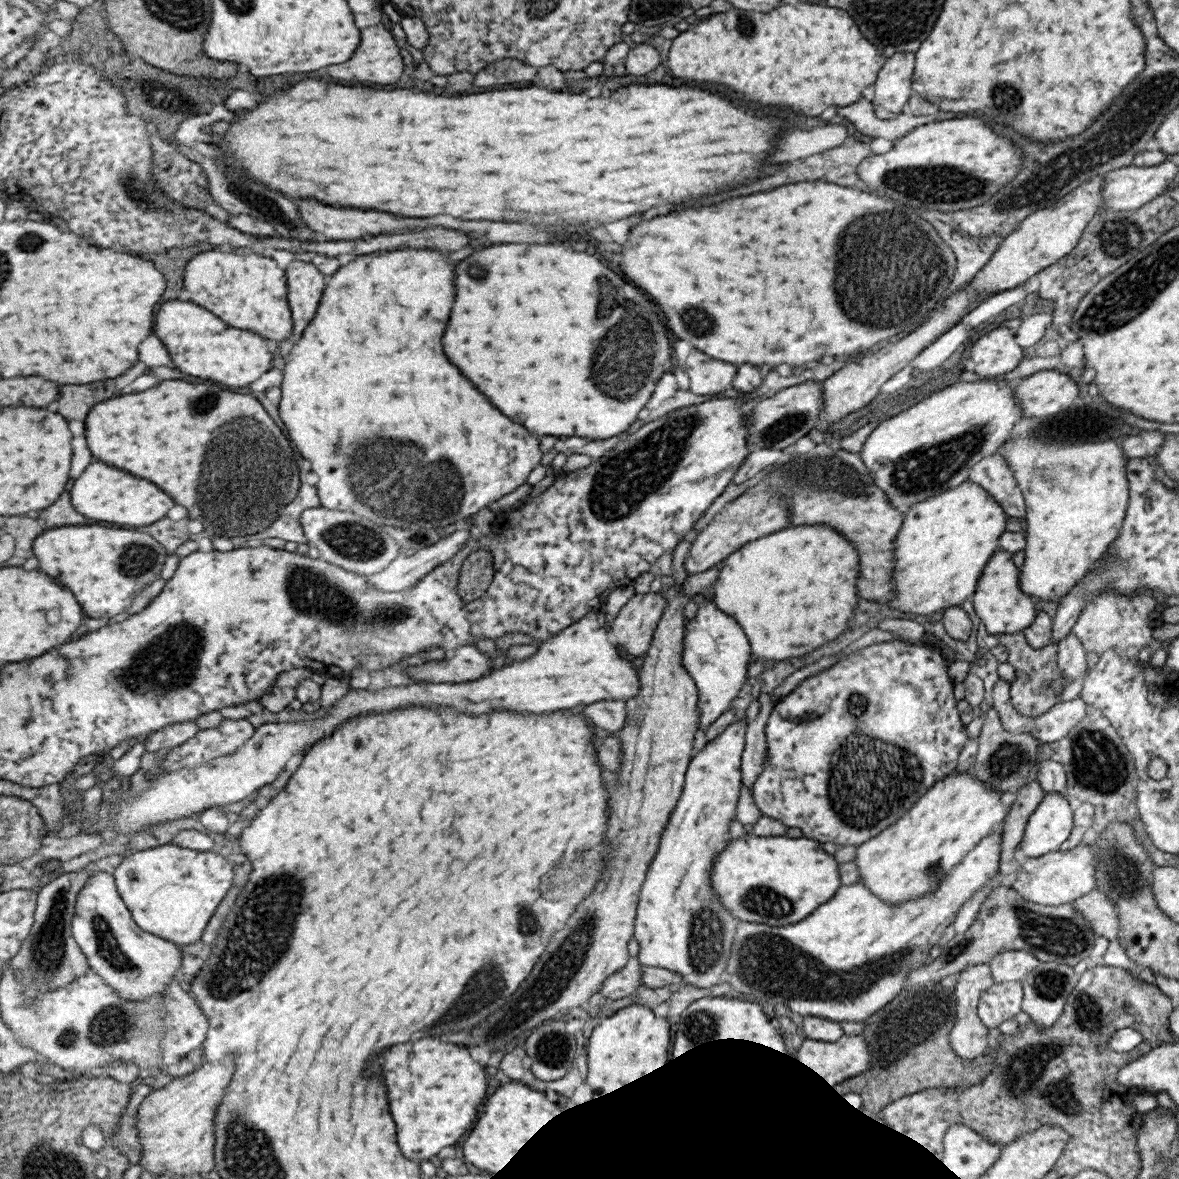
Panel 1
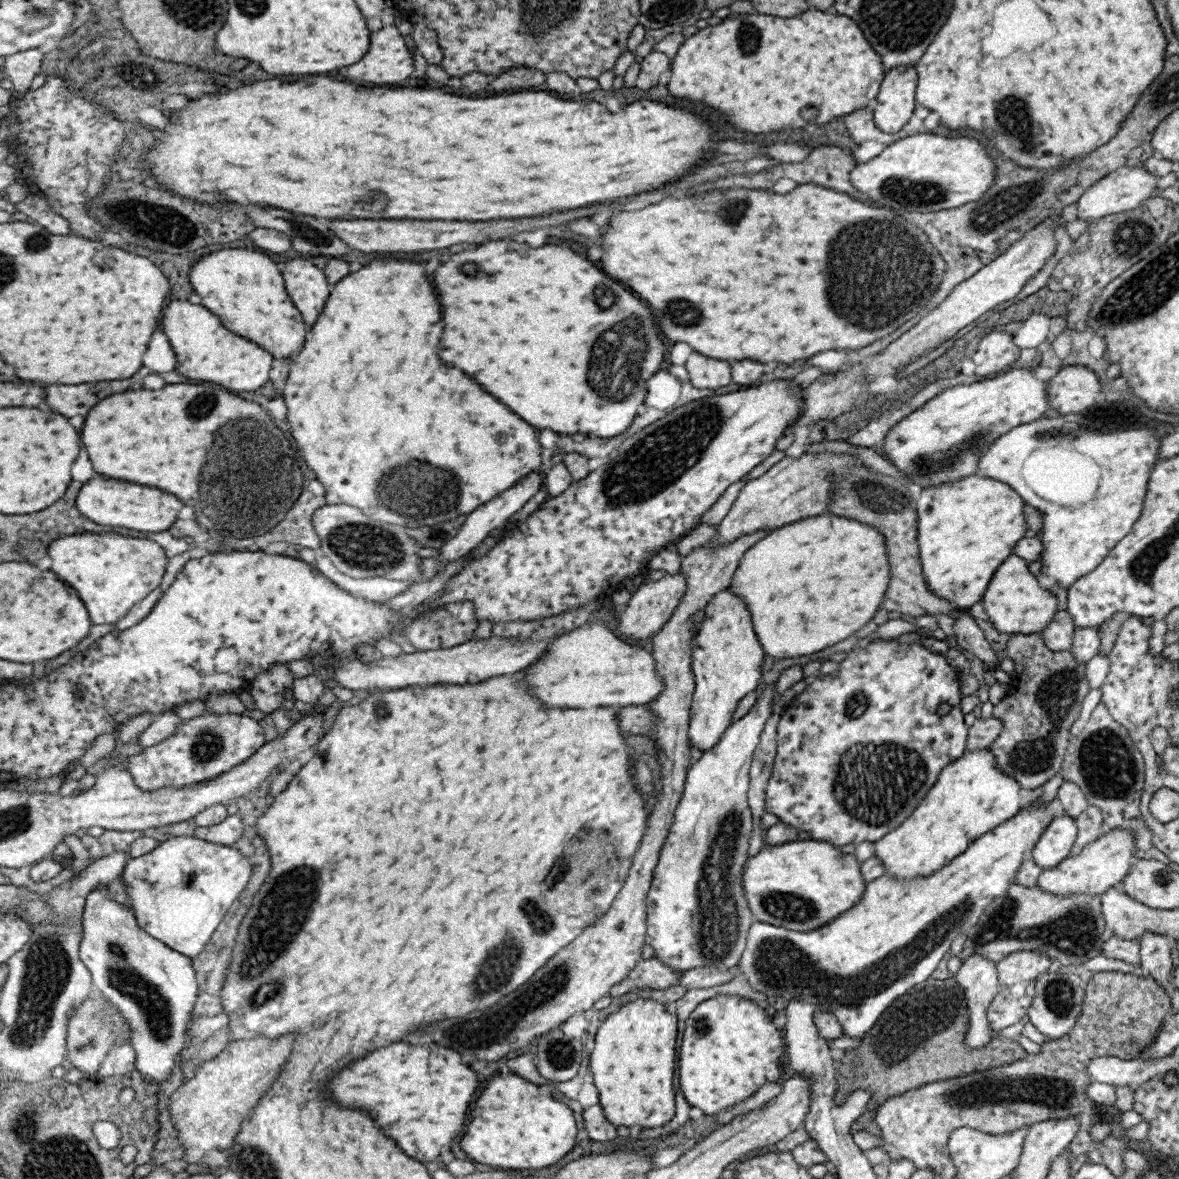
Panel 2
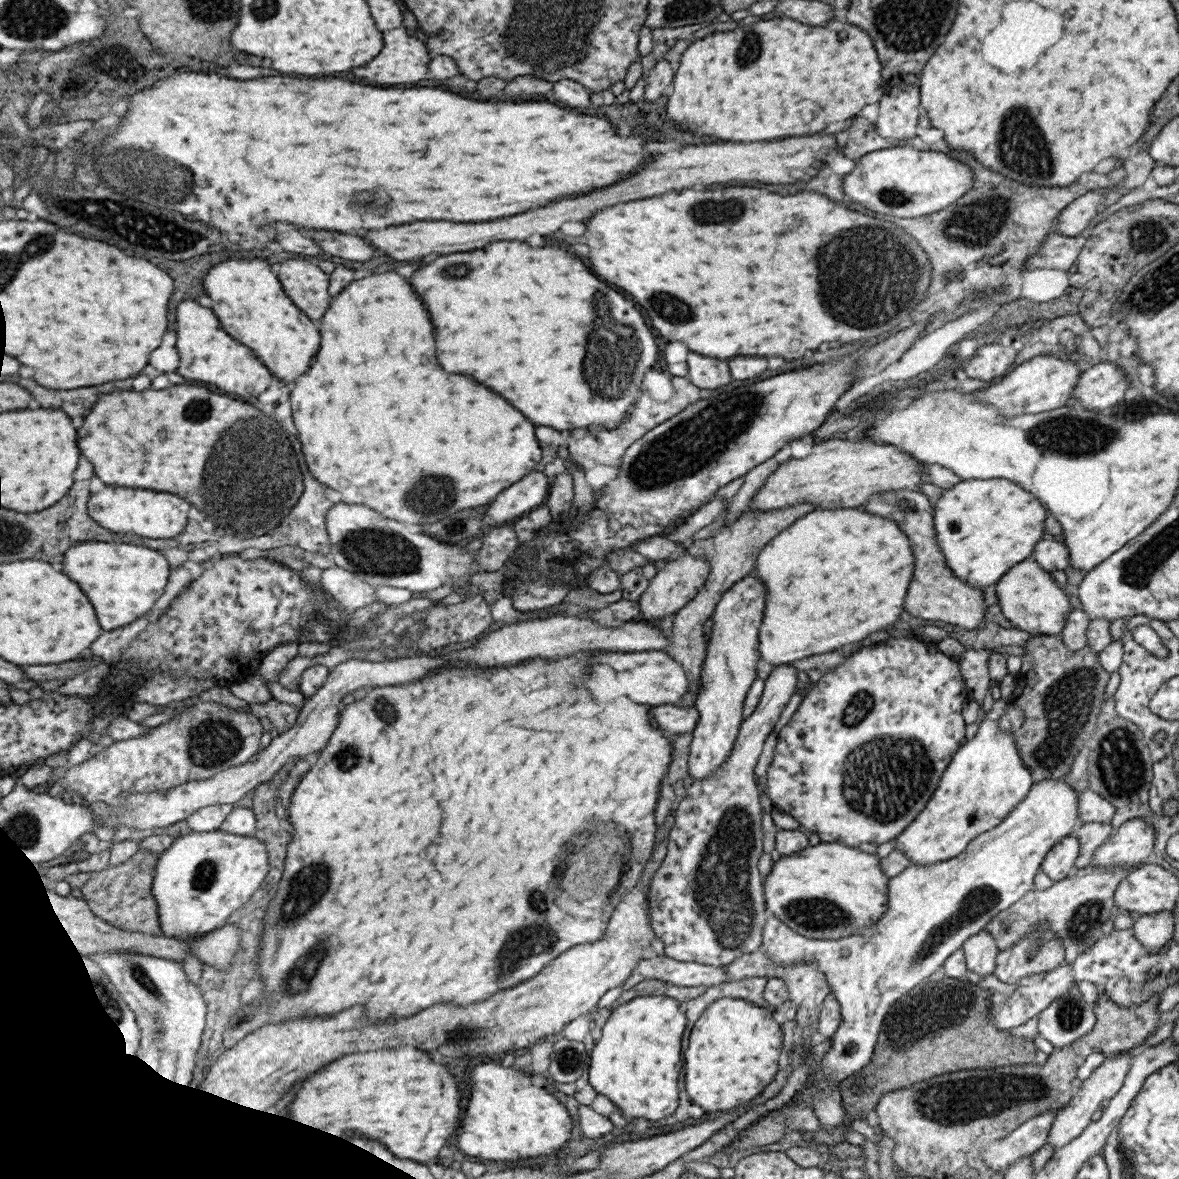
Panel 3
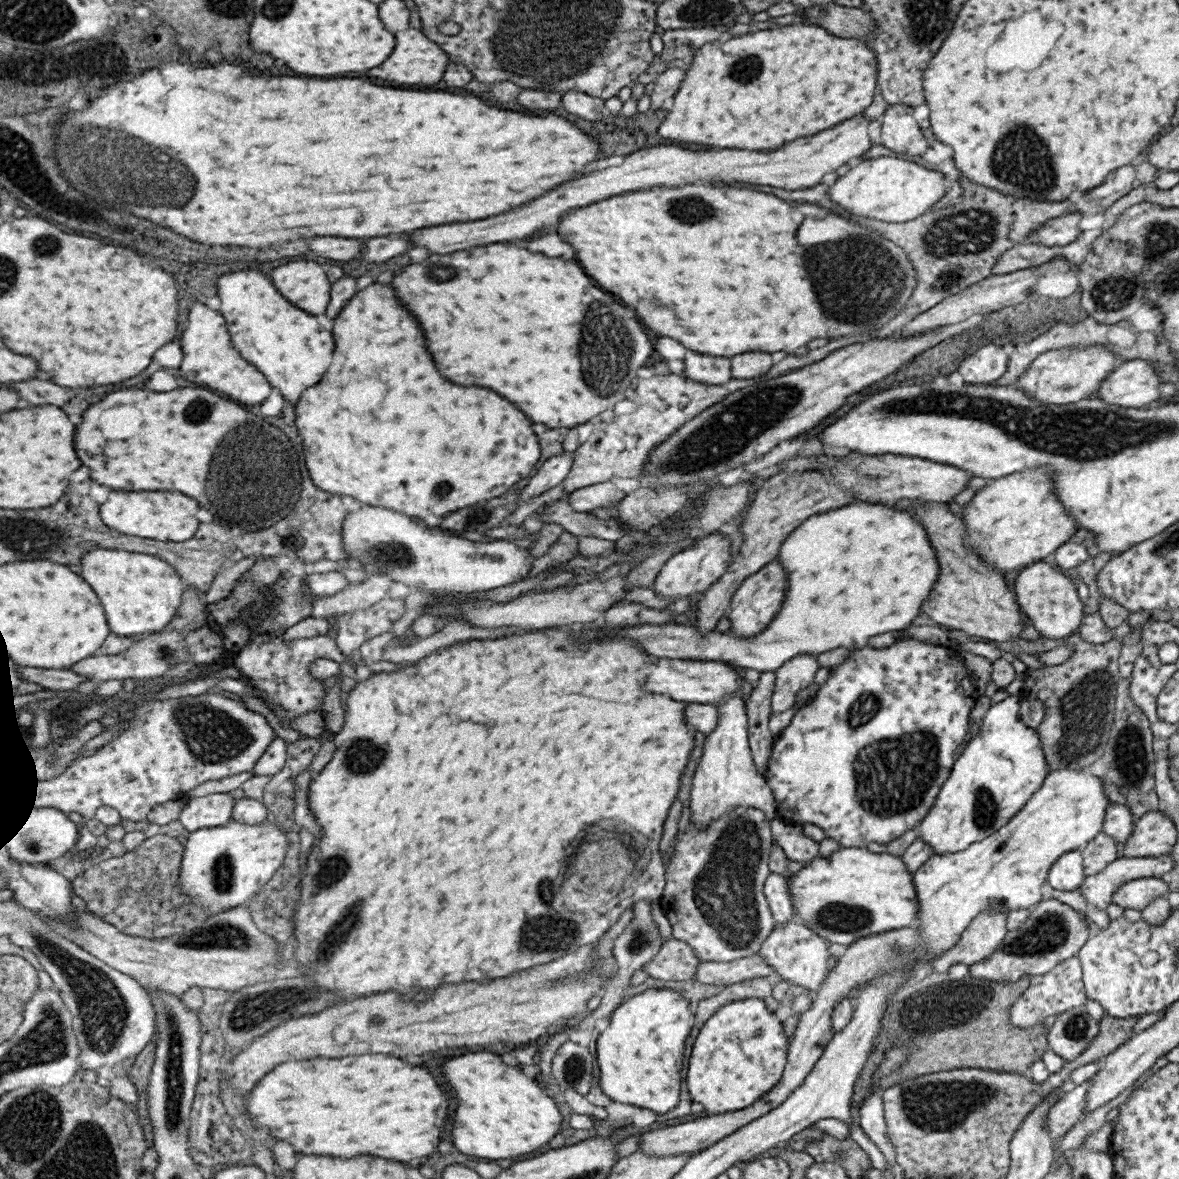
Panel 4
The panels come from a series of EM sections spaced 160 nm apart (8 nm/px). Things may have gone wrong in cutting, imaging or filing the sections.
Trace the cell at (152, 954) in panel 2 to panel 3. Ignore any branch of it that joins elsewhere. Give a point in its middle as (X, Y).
(173, 1013)

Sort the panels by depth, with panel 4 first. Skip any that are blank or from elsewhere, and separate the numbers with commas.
4, 3, 2, 1

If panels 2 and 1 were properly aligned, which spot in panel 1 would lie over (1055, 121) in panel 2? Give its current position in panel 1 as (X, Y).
(1055, 121)

